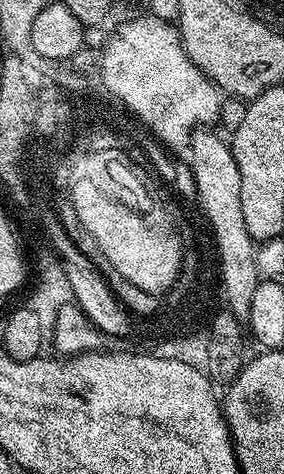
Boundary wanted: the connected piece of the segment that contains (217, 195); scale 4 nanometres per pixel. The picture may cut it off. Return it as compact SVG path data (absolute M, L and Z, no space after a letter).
M209 136L196 137L195 170L199 177L199 187L202 194L198 203L206 206L206 213L211 214L215 229L218 229L219 245L222 245L224 267L217 272L218 276L227 282L227 297L230 297L235 313L249 314L249 307L253 307L253 291L257 291L261 278L255 262L256 242L251 240L249 231L245 227L245 219L241 219L241 173L237 171L237 163L231 154L230 144L227 141L219 144L219 141L215 141L215 138Z

